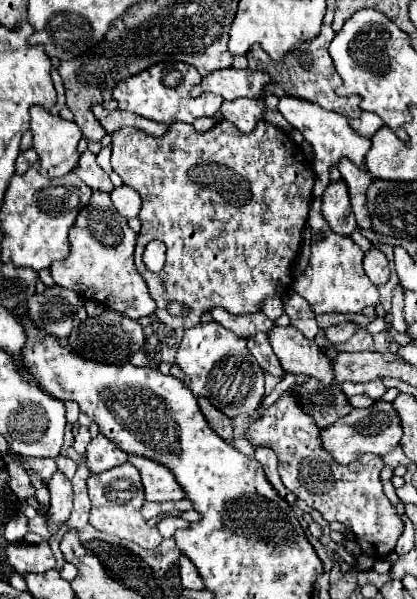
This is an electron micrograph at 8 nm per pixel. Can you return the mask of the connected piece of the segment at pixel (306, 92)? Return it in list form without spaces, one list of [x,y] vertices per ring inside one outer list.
[[[322,25],[322,31],[318,33],[318,37],[300,43],[300,47],[296,47],[294,51],[290,51],[286,55],[286,59],[282,59],[282,61],[270,59],[258,45],[250,47],[248,59],[260,59],[258,61],[260,63],[260,69],[266,71],[266,73],[270,73],[272,81],[270,81],[270,85],[264,87],[266,93],[274,93],[278,97],[284,97],[284,95],[300,97],[300,99],[318,103],[320,107],[324,107],[328,111],[336,111],[340,115],[346,115],[348,119],[358,119],[360,113],[362,113],[362,109],[360,109],[360,97],[358,95],[338,97],[336,91],[334,91],[334,87],[342,85],[342,79],[334,71],[334,63],[332,63],[330,53],[328,53],[328,45],[332,43],[332,39],[334,39],[332,27],[330,25]]]

